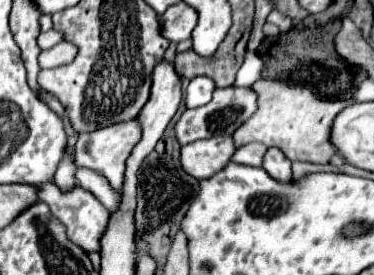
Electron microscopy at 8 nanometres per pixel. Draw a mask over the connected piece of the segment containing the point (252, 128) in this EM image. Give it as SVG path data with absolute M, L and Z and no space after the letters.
M260 80L252 84L252 88L260 96L258 110L248 122L244 122L234 132L234 142L238 148L250 142L262 142L268 148L270 146L280 148L286 154L286 158L290 158L292 162L294 160L320 162L320 164L330 162L330 158L336 154L336 146L332 146L330 142L332 122L336 120L336 114L344 110L344 106L354 104L353 96L350 100L326 102L316 98L304 86L294 86L290 82L280 82L280 80Z

